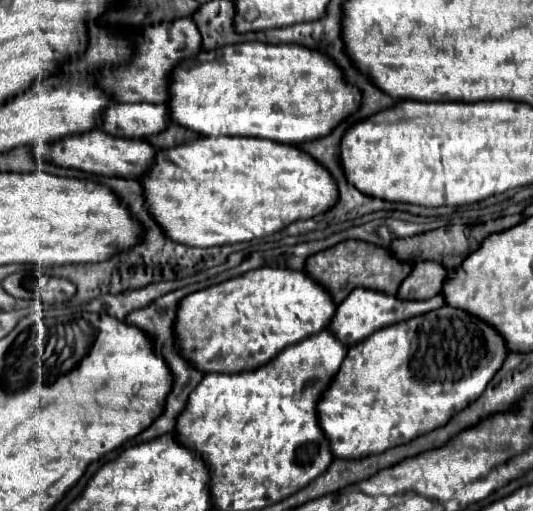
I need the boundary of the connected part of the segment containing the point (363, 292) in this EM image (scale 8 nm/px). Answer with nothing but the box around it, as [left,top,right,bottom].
[327,289,443,347]

